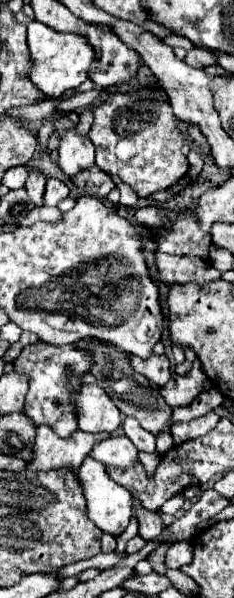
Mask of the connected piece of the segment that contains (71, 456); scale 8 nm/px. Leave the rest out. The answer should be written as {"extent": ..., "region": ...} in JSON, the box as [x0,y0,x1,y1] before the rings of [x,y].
{"extent":[26,425,110,471],"region":[[[40,425],[36,435],[36,453],[26,469],[48,471],[60,467],[78,469],[86,459],[92,443],[110,437],[107,432],[86,433],[74,431],[70,437],[58,437],[50,427]]]}

